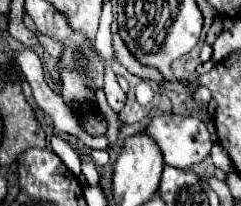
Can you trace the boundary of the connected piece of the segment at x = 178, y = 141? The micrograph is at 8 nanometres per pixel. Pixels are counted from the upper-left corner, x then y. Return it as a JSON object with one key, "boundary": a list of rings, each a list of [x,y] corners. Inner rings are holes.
{"boundary":[[[162,114],[146,126],[146,132],[160,146],[164,162],[174,168],[190,168],[202,162],[212,148],[206,124],[190,114]]]}

